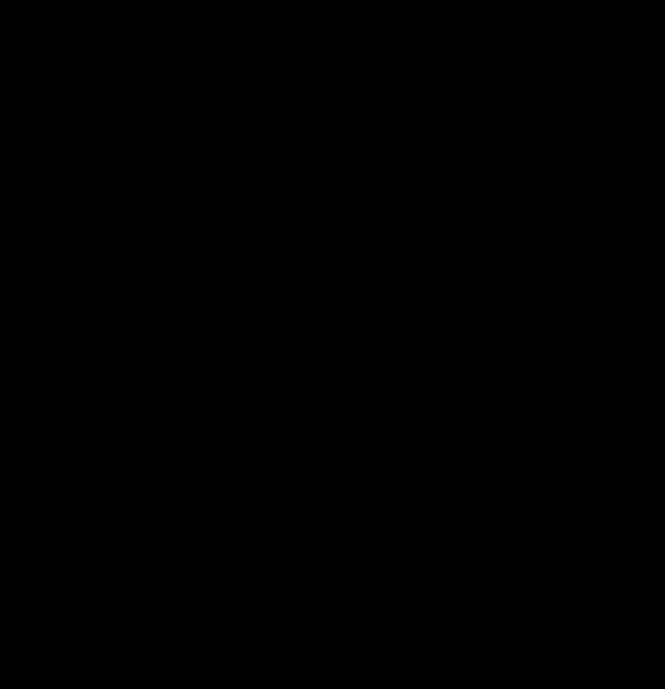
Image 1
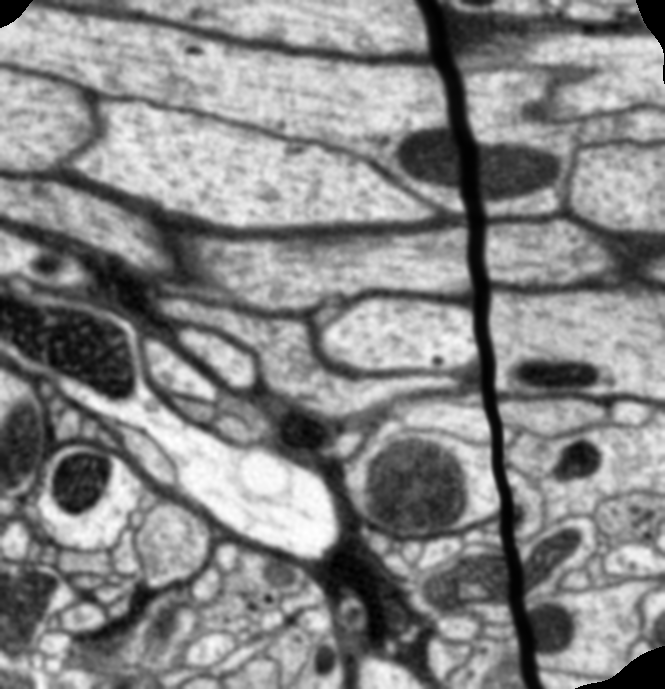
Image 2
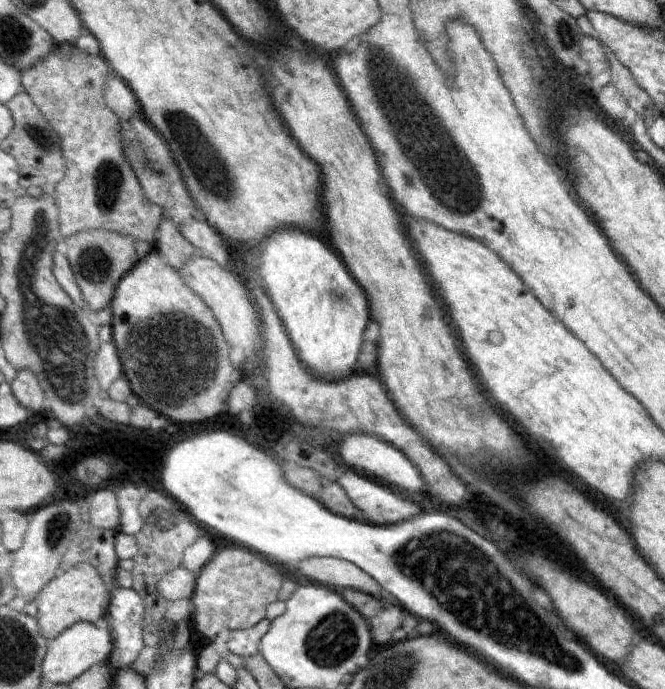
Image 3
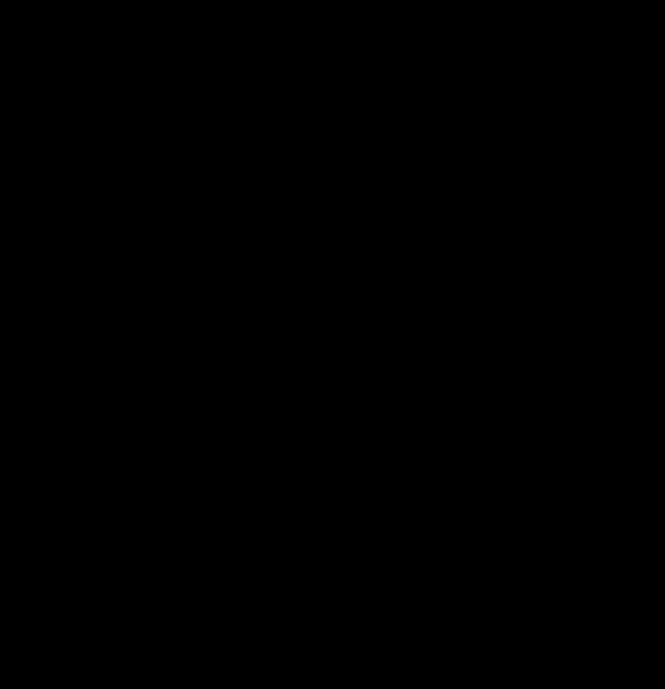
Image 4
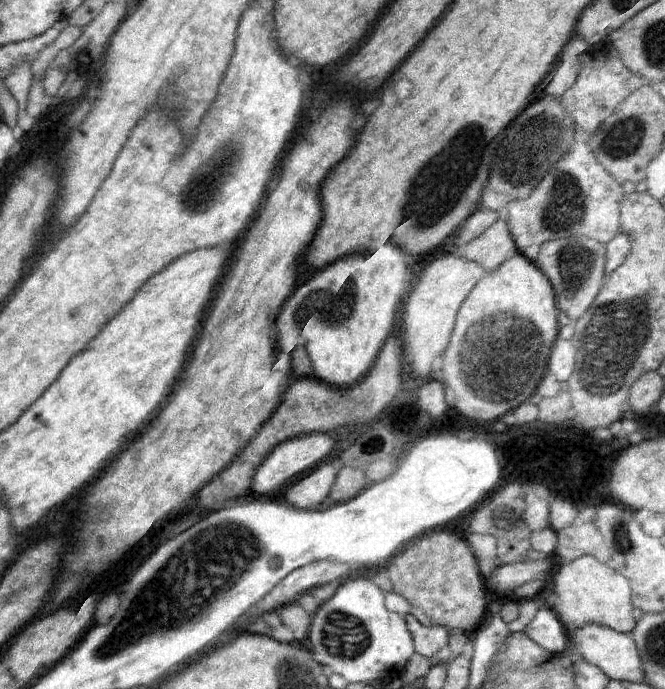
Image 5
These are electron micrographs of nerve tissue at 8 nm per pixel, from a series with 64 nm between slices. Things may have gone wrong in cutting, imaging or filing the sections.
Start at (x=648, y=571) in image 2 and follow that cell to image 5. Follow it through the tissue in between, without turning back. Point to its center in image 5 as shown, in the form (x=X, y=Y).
(x=664, y=172)

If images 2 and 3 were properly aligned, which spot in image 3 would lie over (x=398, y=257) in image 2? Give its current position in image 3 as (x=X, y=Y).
(x=381, y=258)

